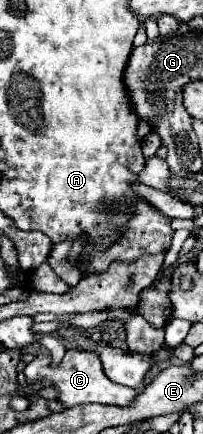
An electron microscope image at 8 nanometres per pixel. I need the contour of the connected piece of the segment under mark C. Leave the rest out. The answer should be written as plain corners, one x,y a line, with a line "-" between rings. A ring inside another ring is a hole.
69,348
61,360
61,364
51,364
51,354
41,352
35,356
33,362
29,362
23,370
27,384
35,384
37,380
41,382
51,382
51,386
57,390
57,400
65,404
63,408
71,408
77,404
115,404
115,406
127,406
133,402
137,396
137,390
119,386
111,382
101,366
101,360
95,352
83,352
83,348

